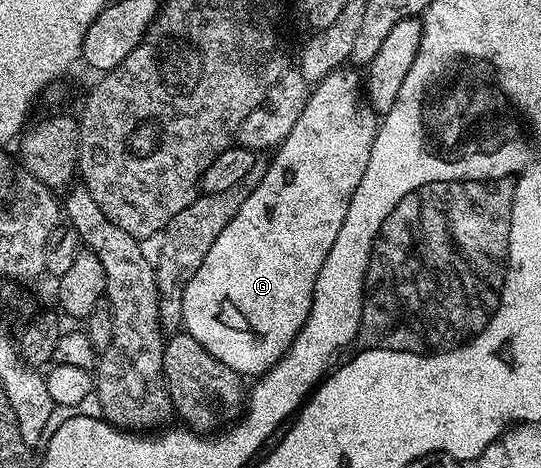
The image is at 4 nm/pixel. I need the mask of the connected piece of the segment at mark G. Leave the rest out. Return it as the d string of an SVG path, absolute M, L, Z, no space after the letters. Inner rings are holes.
M355 69L331 70L321 82L315 83L311 87L308 99L304 102L302 116L298 116L298 124L294 124L294 128L290 128L284 143L277 146L271 155L273 158L272 163L268 166L268 171L261 176L260 183L256 187L253 185L249 189L247 196L244 197L242 208L238 208L238 212L234 212L234 220L230 220L230 224L226 224L226 228L222 228L218 240L214 240L214 244L210 244L210 252L206 252L206 260L202 260L198 272L194 272L190 284L186 284L182 296L183 329L190 336L194 336L194 340L198 340L198 344L202 344L202 348L206 348L206 352L210 352L210 356L222 360L222 364L226 364L226 368L230 368L235 374L241 376L265 374L274 364L278 364L278 360L292 346L297 332L304 326L306 316L312 307L312 293L314 284L318 280L318 272L322 272L322 264L326 264L326 256L330 256L330 248L334 248L334 240L338 240L338 232L342 228L342 223L346 221L350 200L362 180L362 175L366 172L366 163L370 160L370 148L376 139L377 125L378 115L368 103L362 89L361 75Z

